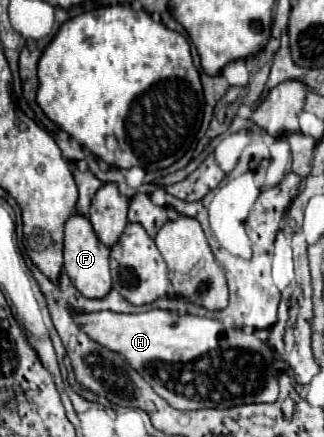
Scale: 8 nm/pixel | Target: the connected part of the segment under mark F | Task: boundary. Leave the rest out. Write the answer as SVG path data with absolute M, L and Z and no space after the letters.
M73 215L65 225L65 273L69 275L75 289L89 299L103 299L111 291L111 273L109 273L109 249L101 245L87 217Z

